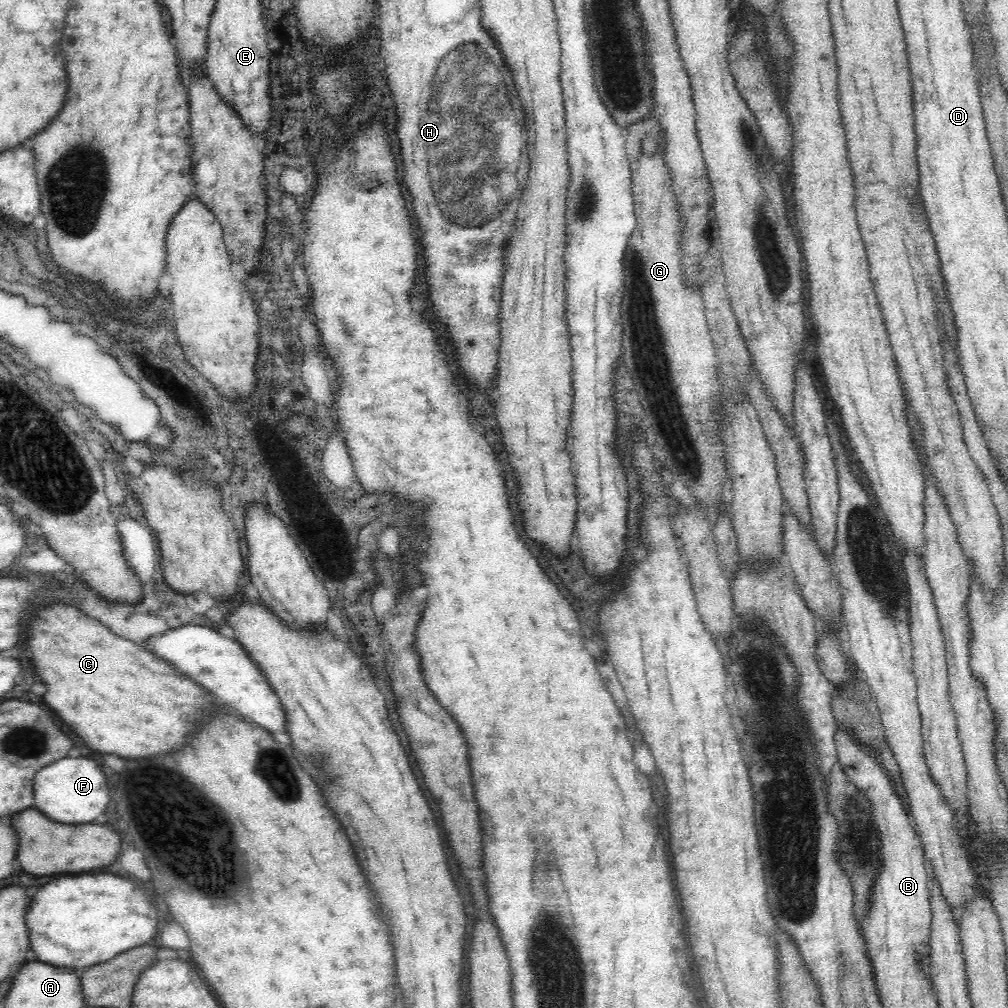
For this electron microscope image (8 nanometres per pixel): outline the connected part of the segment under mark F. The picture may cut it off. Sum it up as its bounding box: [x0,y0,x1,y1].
[34,758,110,824]

